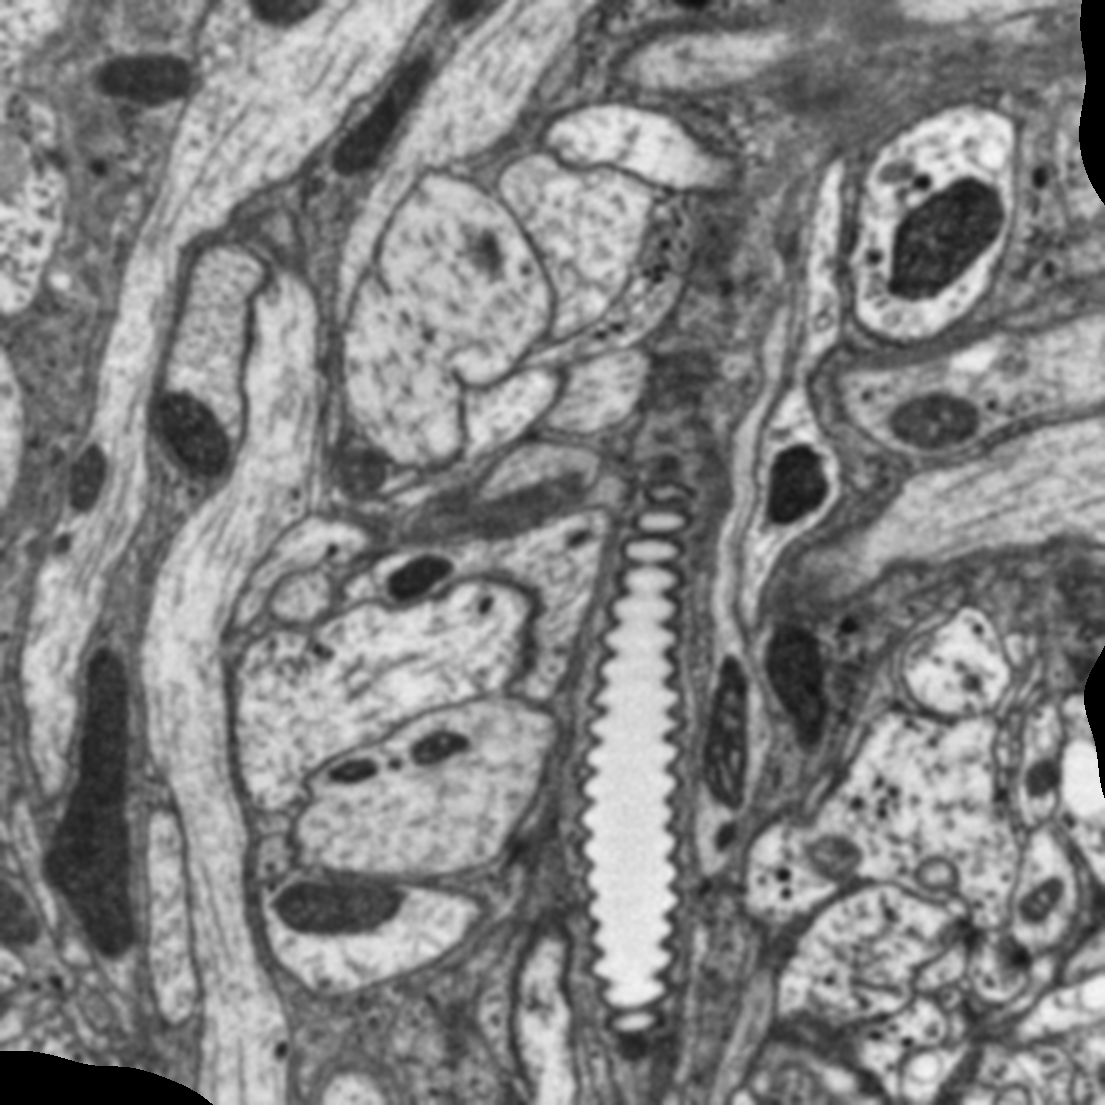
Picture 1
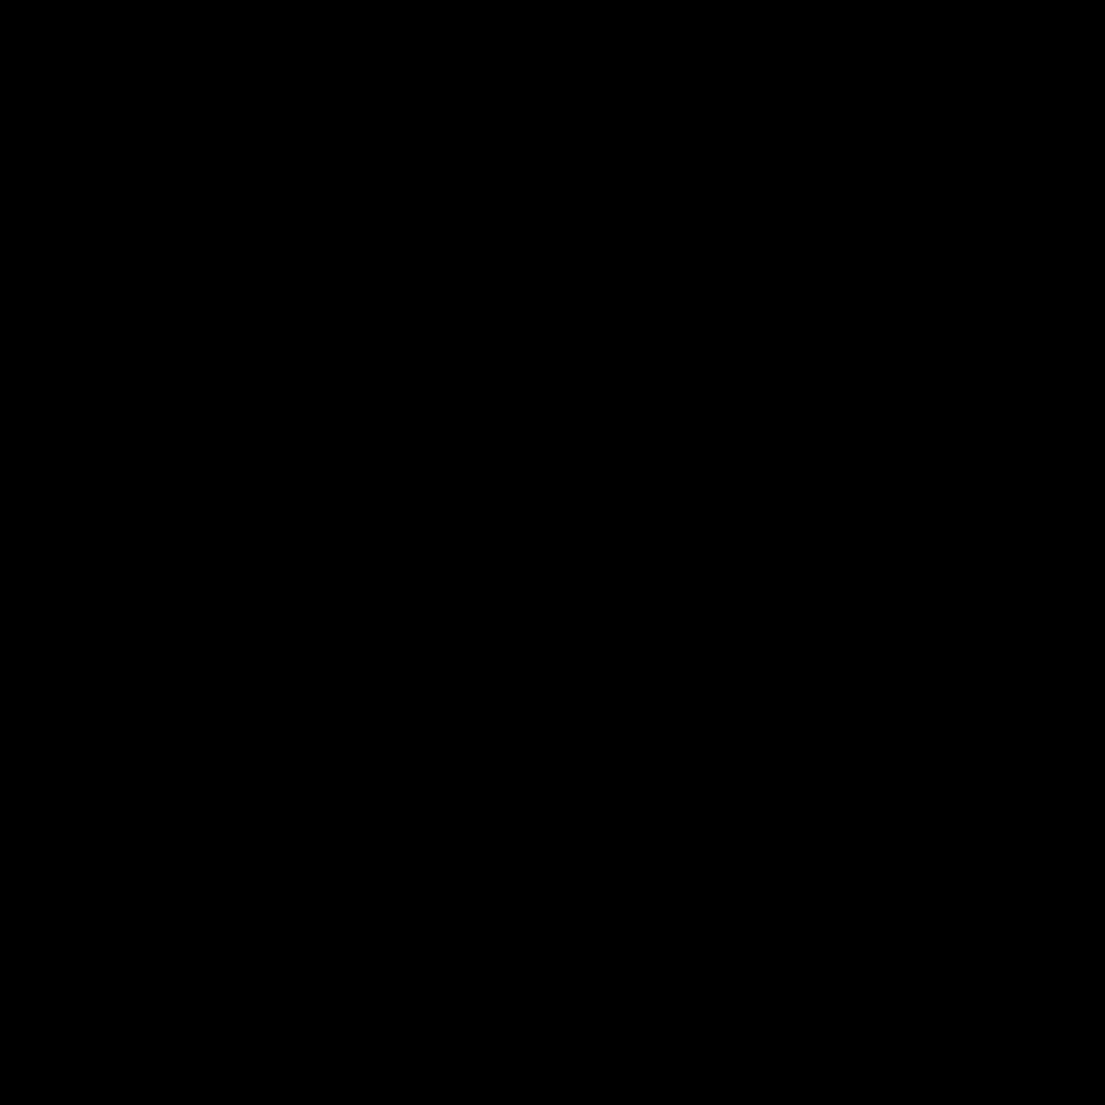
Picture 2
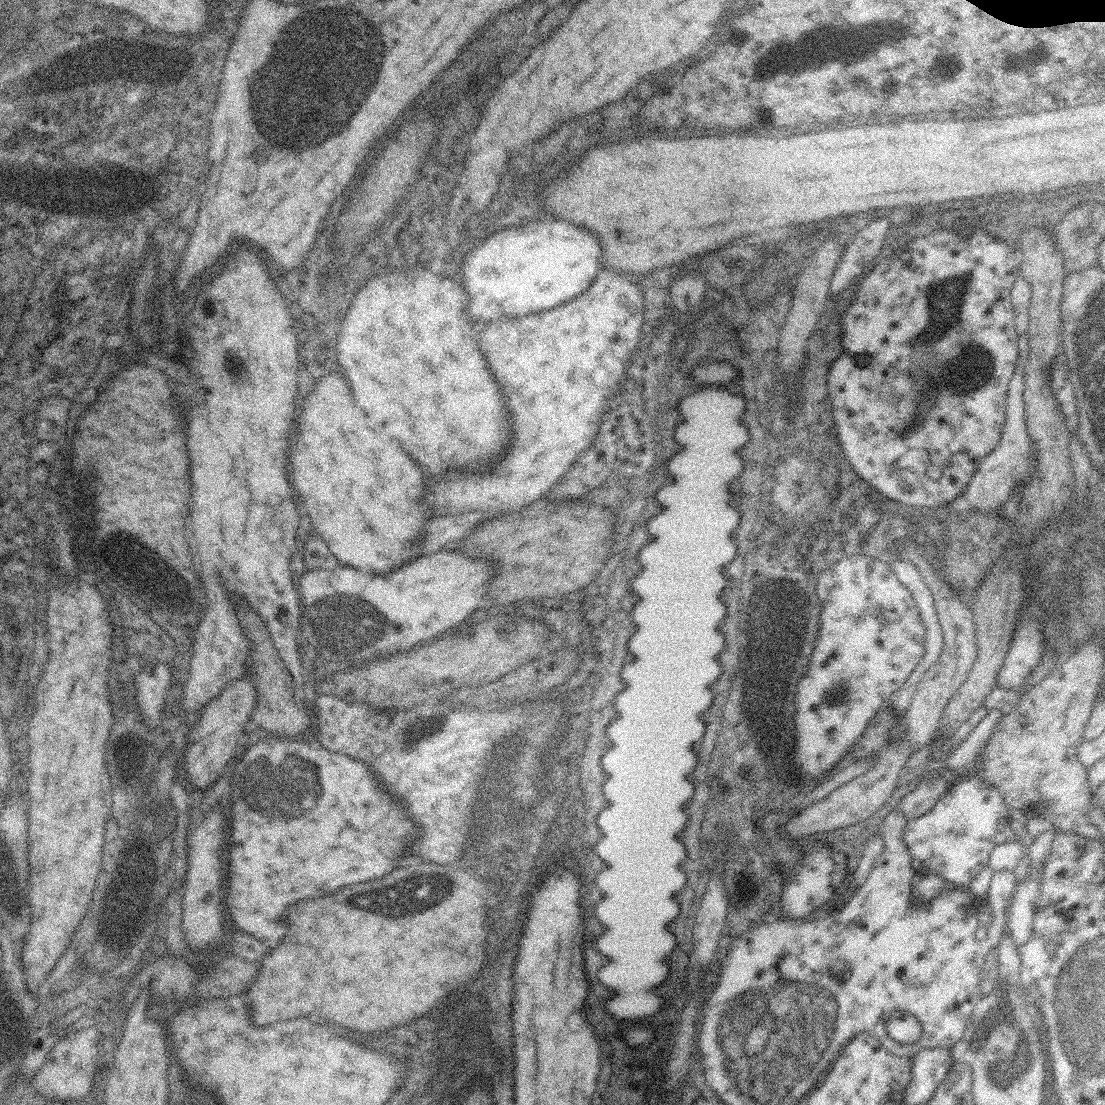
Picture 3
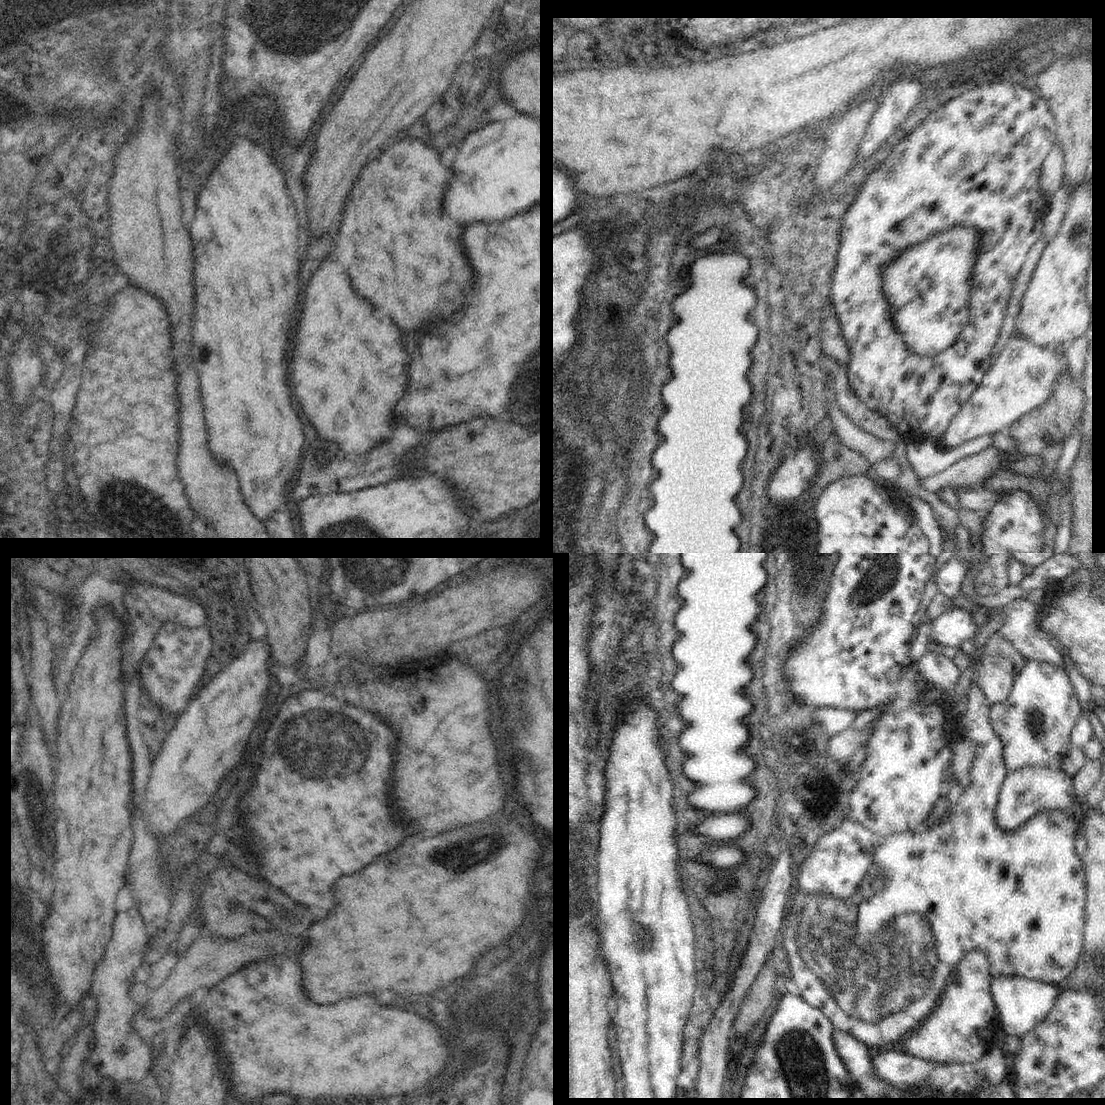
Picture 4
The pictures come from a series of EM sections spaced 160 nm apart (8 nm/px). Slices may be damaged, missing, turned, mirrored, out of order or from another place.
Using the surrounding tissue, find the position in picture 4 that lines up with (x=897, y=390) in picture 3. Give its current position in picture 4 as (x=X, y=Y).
(x=905, y=298)

